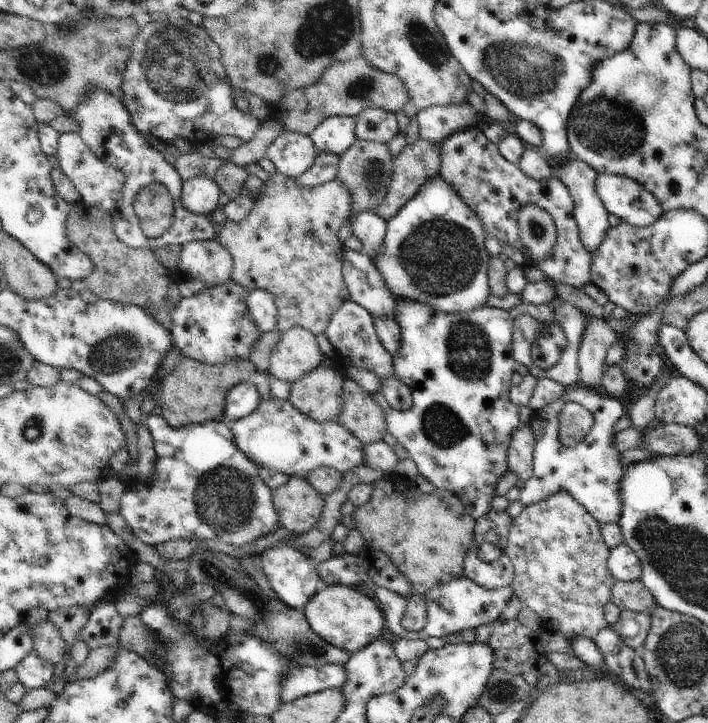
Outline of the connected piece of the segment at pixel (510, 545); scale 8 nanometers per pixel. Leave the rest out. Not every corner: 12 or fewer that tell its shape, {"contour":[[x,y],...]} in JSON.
{"contour":[[564,490],[504,549],[544,628],[592,640],[617,581],[601,524]]}

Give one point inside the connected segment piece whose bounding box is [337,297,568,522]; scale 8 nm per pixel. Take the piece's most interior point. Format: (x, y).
(459, 366)

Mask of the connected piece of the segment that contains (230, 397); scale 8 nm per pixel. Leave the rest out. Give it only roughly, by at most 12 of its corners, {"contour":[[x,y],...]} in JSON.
{"contour":[[249,381],[226,394],[224,421],[238,422],[260,406]]}

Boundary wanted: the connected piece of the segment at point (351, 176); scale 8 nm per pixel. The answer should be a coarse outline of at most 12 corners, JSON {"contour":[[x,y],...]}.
{"contour":[[356,142],[339,155],[338,182],[352,196],[352,218],[376,212],[392,182],[388,143]]}

